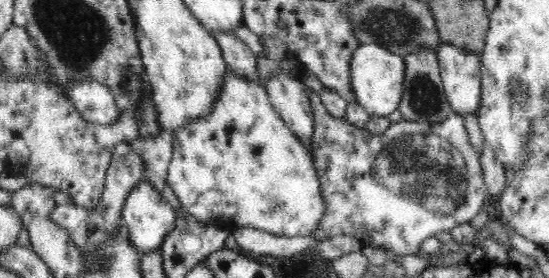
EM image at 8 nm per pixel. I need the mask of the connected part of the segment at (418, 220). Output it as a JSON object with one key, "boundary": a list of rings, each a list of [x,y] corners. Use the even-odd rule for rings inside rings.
{"boundary":[[[310,88],[307,96],[314,115],[314,133],[307,147],[320,182],[320,195],[324,198],[324,217],[310,233],[312,239],[349,235],[358,238],[364,246],[389,246],[396,255],[416,255],[427,237],[450,232],[488,208],[480,152],[476,152],[468,140],[464,116],[453,112],[445,121],[436,124],[401,120],[390,124],[382,135],[372,135],[344,118],[333,117],[324,108],[321,96]]]}

